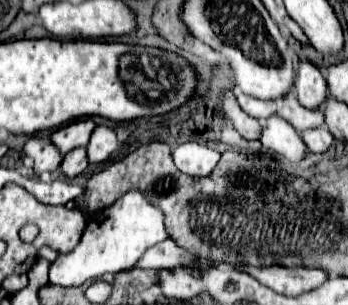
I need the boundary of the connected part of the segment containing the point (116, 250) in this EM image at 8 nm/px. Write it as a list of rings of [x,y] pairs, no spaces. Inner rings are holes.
[[[127,191],[111,207],[97,211],[88,222],[85,235],[73,253],[57,257],[49,251],[49,247],[45,247],[45,251],[41,251],[41,257],[53,261],[49,275],[51,277],[55,273],[61,275],[59,281],[51,279],[51,283],[77,285],[79,287],[81,283],[95,279],[95,277],[101,277],[105,273],[129,271],[135,267],[135,263],[143,257],[143,253],[149,247],[153,247],[153,245],[157,245],[169,237],[165,228],[163,211],[159,207],[155,207],[153,203],[149,203],[149,199],[141,191]],[[69,273],[77,273],[75,279],[71,279]]]

